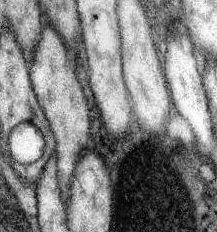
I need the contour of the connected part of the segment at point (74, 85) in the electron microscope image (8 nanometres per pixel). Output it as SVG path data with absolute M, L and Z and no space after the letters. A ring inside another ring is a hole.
M47 24L43 26L42 37L39 38L31 59L29 59L30 79L37 92L38 102L50 120L49 126L55 135L55 156L58 159L58 174L62 184L63 200L69 198L71 178L78 166L79 156L85 148L93 148L93 140L89 138L89 116L87 116L87 102L83 90L75 76L75 66L65 50L65 42L58 30Z

